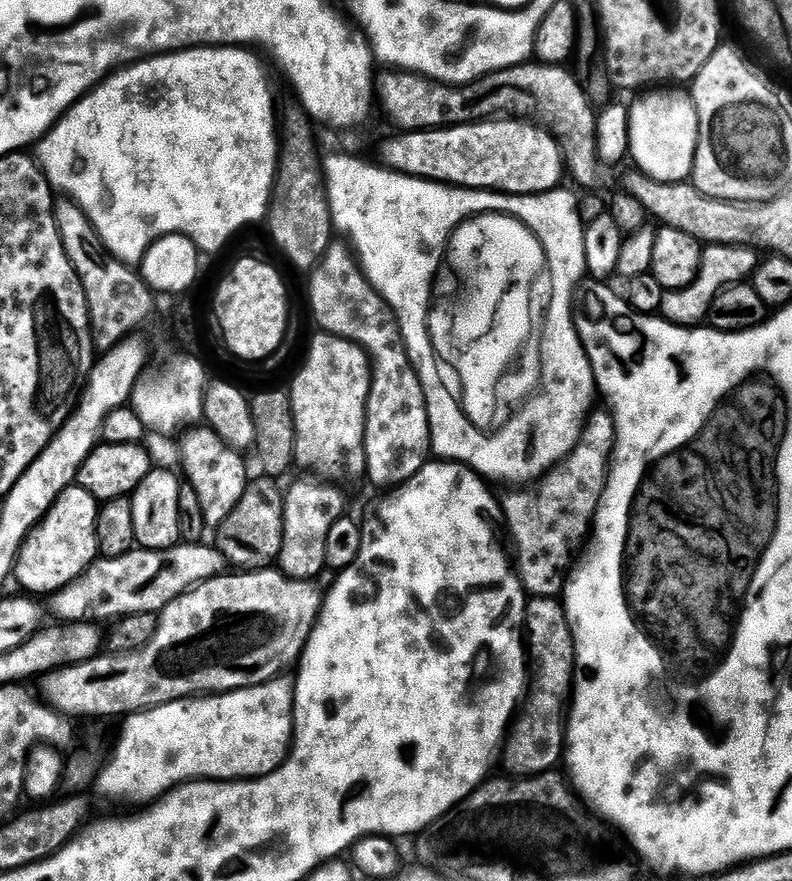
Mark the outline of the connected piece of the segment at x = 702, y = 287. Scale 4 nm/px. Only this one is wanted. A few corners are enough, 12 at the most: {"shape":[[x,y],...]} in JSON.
{"shape":[[707,245],[690,286],[665,291],[659,315],[703,325],[714,298],[745,283],[758,252]]}

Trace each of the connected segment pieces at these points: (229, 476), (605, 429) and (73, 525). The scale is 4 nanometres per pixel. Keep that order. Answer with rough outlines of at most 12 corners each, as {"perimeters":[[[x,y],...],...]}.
{"perimeters":[[[207,426],[180,444],[209,529],[249,486],[243,455]],[[616,427],[506,500],[529,597],[559,597],[589,539]],[[57,497],[20,547],[14,580],[51,594],[98,559],[100,504]]]}

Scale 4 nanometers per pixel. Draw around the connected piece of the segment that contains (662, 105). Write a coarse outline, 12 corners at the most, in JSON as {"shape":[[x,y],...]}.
{"shape":[[684,91],[629,107],[629,153],[649,179],[683,183],[698,142]]}

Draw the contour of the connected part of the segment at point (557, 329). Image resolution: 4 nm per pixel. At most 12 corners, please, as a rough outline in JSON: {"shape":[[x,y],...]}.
{"shape":[[575,194],[512,196],[546,242],[556,294],[546,344],[576,344],[586,276]]}

